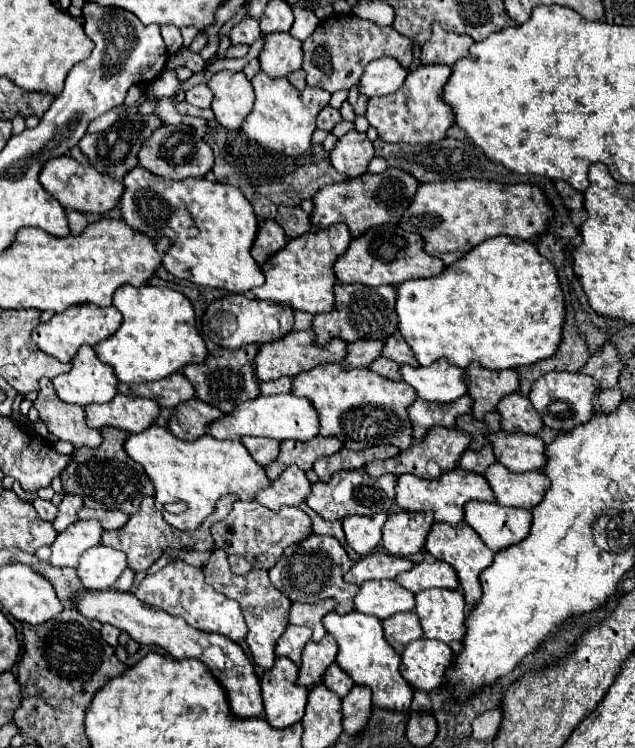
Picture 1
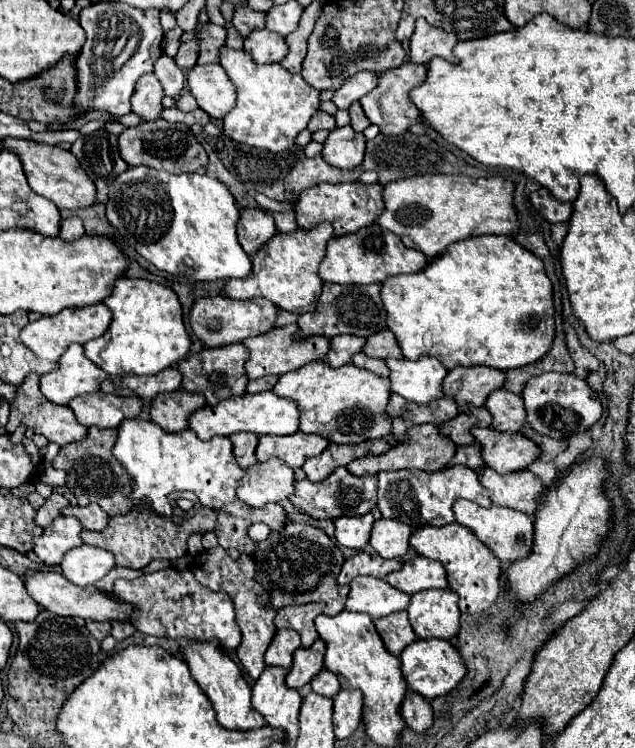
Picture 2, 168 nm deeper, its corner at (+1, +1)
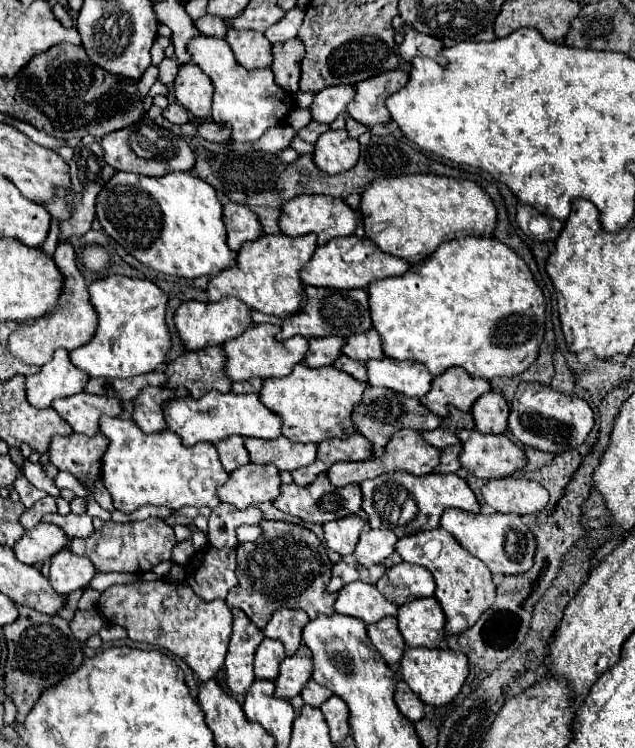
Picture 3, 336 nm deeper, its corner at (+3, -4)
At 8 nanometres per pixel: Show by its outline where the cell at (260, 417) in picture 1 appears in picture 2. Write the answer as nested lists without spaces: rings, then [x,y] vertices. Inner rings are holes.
[[[273,392],[245,394],[219,402],[217,406],[205,406],[191,414],[191,428],[203,440],[211,440],[213,436],[229,436],[235,432],[255,432],[263,434],[295,434],[299,430],[299,406],[289,398],[275,396]]]

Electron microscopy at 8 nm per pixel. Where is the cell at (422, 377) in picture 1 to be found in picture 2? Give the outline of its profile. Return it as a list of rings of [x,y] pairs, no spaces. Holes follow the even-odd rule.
[[[431,356],[419,360],[385,360],[391,374],[391,390],[407,398],[409,402],[419,402],[419,406],[431,402],[433,398],[443,398],[443,378],[447,368]]]

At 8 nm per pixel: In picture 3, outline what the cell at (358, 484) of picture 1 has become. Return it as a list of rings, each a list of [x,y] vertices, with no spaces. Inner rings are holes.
[[[325,473],[317,475],[315,483],[311,485],[305,485],[305,487],[299,487],[295,483],[289,483],[289,485],[283,485],[281,487],[281,495],[273,501],[273,505],[283,511],[283,513],[289,513],[289,515],[295,515],[303,521],[309,521],[309,523],[327,523],[327,521],[333,521],[333,519],[341,519],[341,517],[347,517],[347,515],[355,515],[359,509],[361,509],[361,489],[359,485],[345,485],[345,487],[333,487],[327,479]]]

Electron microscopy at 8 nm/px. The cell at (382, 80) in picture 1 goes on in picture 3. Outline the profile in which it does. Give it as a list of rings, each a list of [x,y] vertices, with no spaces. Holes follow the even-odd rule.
[[[353,85],[343,87],[325,87],[325,91],[319,91],[309,107],[313,121],[317,123],[331,123],[339,113],[345,111],[345,107],[353,101]]]

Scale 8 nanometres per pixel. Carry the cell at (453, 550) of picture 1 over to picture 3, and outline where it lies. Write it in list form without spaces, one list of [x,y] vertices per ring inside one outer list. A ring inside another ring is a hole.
[[[437,527],[433,531],[421,531],[415,535],[407,535],[397,541],[395,551],[399,553],[403,561],[423,565],[425,569],[433,573],[435,583],[437,583],[435,599],[443,607],[447,635],[455,635],[455,633],[461,633],[473,627],[479,615],[485,613],[493,605],[495,585],[491,581],[491,571],[485,567],[485,563],[481,563],[477,557],[465,551],[459,543],[455,543],[453,535],[449,535],[445,529]]]

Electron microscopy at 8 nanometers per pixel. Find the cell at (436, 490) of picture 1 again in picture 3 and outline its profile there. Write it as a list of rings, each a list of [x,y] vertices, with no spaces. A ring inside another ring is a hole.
[[[393,471],[393,473],[383,473],[375,479],[363,481],[359,487],[363,491],[361,507],[367,513],[367,525],[371,529],[381,529],[381,527],[391,529],[397,537],[439,527],[441,513],[449,507],[463,509],[469,513],[479,513],[481,509],[467,481],[455,473],[445,473],[445,475],[429,473],[423,477],[415,477],[407,471]]]

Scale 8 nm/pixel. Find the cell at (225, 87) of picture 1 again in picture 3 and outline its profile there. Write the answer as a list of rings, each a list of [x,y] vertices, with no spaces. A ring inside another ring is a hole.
[[[193,63],[181,65],[177,79],[173,83],[173,95],[189,109],[197,119],[205,119],[211,115],[211,99],[213,99],[213,87],[207,75]]]

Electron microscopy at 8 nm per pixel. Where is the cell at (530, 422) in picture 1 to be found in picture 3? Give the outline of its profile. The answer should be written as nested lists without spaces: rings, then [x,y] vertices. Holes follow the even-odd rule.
[[[489,391],[473,403],[471,415],[475,419],[475,429],[479,433],[495,433],[497,435],[507,429],[509,405],[499,393]]]

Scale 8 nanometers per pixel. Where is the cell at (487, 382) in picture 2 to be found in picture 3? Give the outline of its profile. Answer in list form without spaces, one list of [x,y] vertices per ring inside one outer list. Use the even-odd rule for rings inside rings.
[[[451,367],[443,375],[433,377],[429,393],[421,397],[421,405],[439,417],[445,417],[447,405],[469,411],[475,399],[487,391],[491,391],[489,381],[471,377],[463,367]]]

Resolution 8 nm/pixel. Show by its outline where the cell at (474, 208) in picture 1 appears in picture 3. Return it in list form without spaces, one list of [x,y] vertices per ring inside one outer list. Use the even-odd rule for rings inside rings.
[[[433,173],[373,179],[361,193],[365,235],[385,253],[409,265],[421,263],[441,243],[459,237],[489,237],[497,223],[497,211],[489,195],[473,181]]]

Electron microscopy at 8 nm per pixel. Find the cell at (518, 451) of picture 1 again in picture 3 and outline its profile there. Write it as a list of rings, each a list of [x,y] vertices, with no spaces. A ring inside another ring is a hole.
[[[461,429],[461,431],[457,431],[457,437],[461,441],[461,455],[459,455],[461,467],[479,479],[507,477],[507,475],[519,471],[527,463],[525,453],[513,441],[509,441],[505,435],[483,435],[479,431]]]

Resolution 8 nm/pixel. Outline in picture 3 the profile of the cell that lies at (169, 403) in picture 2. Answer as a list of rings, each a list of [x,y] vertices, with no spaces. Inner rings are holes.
[[[145,387],[133,401],[133,421],[145,433],[159,433],[167,429],[163,419],[163,405],[177,397],[177,391],[167,387]]]

